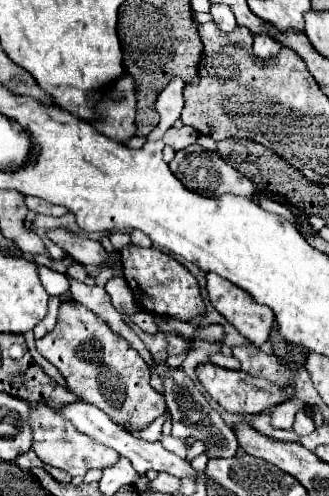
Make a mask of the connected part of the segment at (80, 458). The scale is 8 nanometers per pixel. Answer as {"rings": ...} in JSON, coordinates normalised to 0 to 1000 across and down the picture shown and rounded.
{"rings":[[[140,819],[97,823],[91,847],[97,847],[91,855],[103,863],[103,895],[97,895],[97,907],[116,915],[116,923],[134,935],[188,944],[213,960],[255,960],[280,944],[316,948],[328,940],[347,940],[359,931],[359,923],[365,923],[365,915],[353,907],[340,907],[340,903],[328,903],[328,899],[316,899],[304,891],[286,891],[280,883],[243,875],[201,843],[188,843],[182,835],[158,831]]]}

